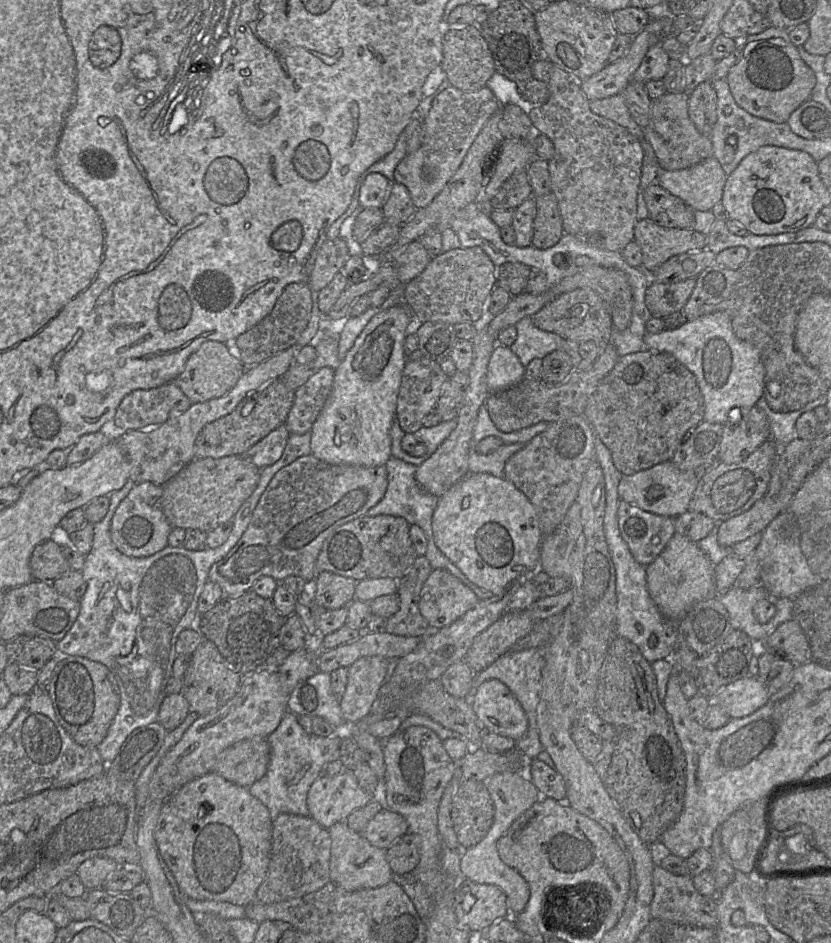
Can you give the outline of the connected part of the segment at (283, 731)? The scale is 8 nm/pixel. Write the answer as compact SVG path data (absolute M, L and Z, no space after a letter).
M286 712L283 716L279 726L276 728L275 731L273 731L270 735L268 735L267 740L270 746L270 760L267 768L267 772L265 775L258 781L256 781L252 786L250 786L248 789L249 793L256 797L258 800L260 800L269 810L270 817L272 820L274 820L279 814L281 813L289 813L299 816L309 816L309 810L307 807L307 794L309 791L309 788L313 784L313 782L319 778L321 775L323 775L323 767L331 761L338 760L339 759L339 753L340 753L340 744L342 742L342 739L346 737L346 731L337 731L336 734L328 737L320 737L313 734L307 734L303 728L298 723L298 717L297 716L303 716L303 715L295 715L291 712Z

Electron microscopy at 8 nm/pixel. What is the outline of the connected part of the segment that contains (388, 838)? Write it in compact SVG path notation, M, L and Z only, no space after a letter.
M381 809L366 825L361 835L371 845L387 850L409 832L408 824L399 813Z

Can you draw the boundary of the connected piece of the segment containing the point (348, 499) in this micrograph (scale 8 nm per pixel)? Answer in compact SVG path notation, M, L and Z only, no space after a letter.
M311 454L296 459L273 476L260 497L246 531L228 554L212 565L208 580L220 586L224 598L235 598L250 591L253 584L264 576L270 576L279 583L288 576L299 576L306 582L314 580L315 562L329 534L339 526L365 515L383 498L387 485L385 465L332 465Z

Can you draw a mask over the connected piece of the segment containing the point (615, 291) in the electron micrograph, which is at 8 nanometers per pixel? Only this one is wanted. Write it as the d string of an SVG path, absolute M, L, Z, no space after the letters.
M596 265L584 267L576 274L563 278L548 291L560 295L577 288L589 288L602 297L609 309L613 330L627 328L632 315L633 296L623 271Z

